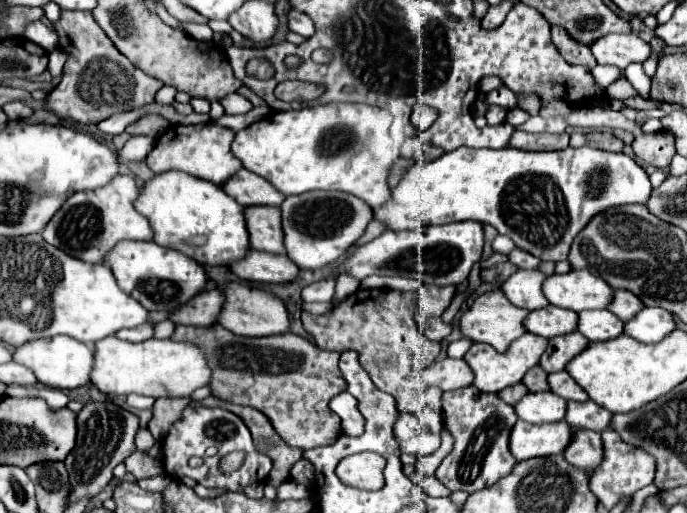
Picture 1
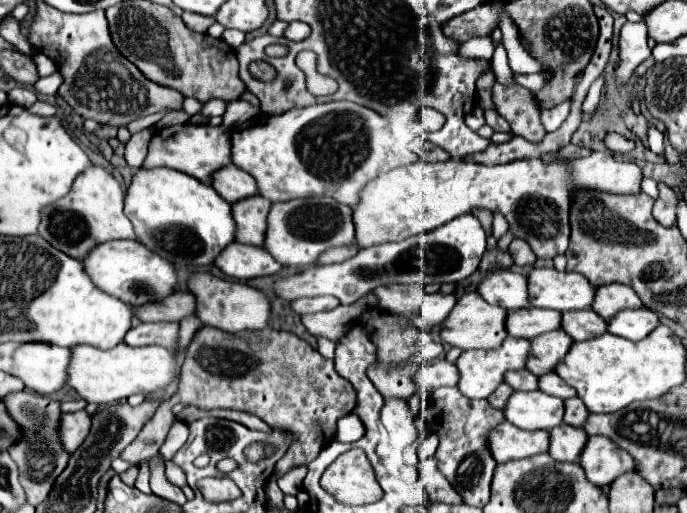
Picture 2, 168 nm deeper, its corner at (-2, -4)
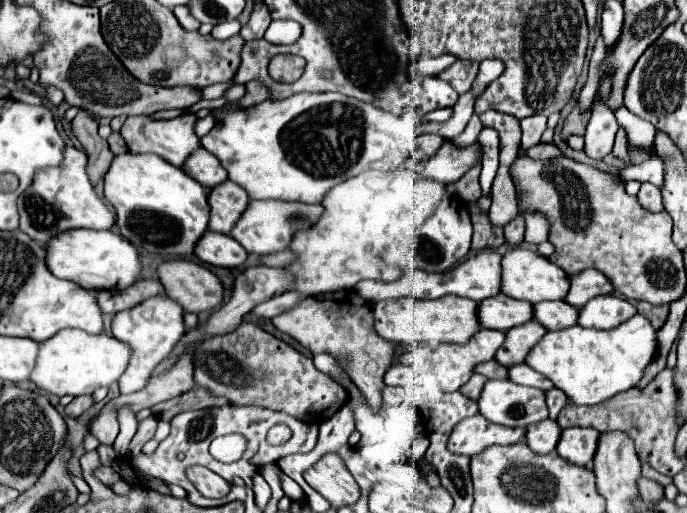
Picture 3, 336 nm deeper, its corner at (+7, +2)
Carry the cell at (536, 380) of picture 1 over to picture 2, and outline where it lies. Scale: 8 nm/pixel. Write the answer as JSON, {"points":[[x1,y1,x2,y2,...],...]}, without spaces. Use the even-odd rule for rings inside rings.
{"points":[[512,370,504,374,504,382,514,390,538,390,538,378,528,370]]}

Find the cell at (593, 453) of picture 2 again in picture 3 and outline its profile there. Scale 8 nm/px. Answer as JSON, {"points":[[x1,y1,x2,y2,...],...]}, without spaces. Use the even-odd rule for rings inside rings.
{"points":[[567,428,561,434,561,440,557,444,559,456,565,460,587,466,595,458,595,448,599,446,599,432,595,428]]}

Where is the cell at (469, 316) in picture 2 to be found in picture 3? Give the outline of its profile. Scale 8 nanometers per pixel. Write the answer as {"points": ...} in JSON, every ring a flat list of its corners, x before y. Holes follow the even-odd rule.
{"points":[[443,296,437,300,417,300,417,298,393,298,393,300,381,300,373,304,373,316,375,316,375,330,379,336,391,340,391,342,405,342,405,344,467,344,471,336,481,330,481,324,477,320,477,302,461,296]]}

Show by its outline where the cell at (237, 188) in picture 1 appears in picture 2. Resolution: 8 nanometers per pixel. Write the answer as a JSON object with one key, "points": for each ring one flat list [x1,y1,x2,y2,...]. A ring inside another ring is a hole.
{"points":[[226,164,224,170,216,170,210,176,210,184,226,202,236,202,258,194,256,182,252,182,252,176,236,168,234,164]]}

